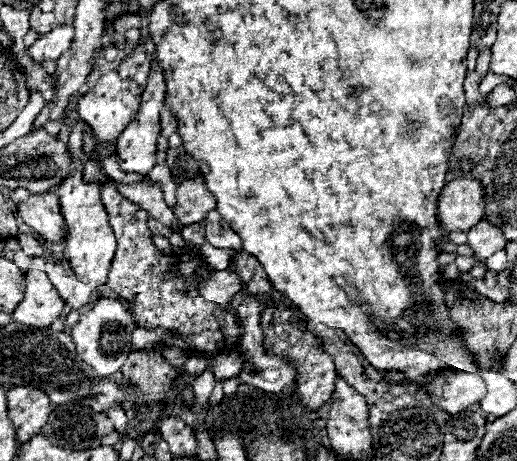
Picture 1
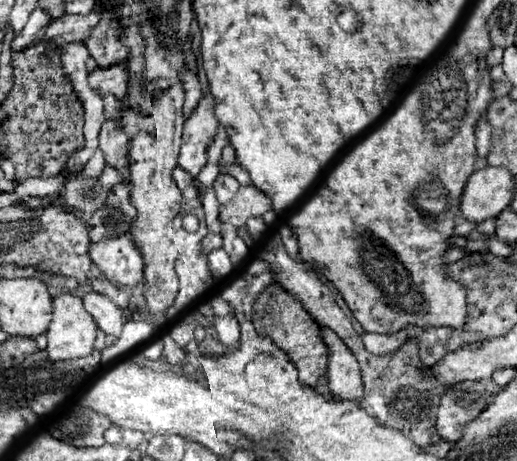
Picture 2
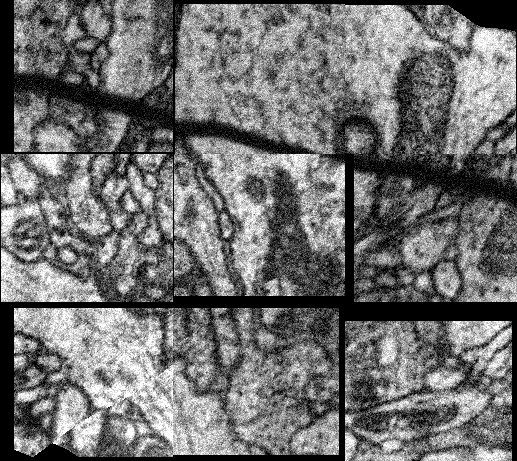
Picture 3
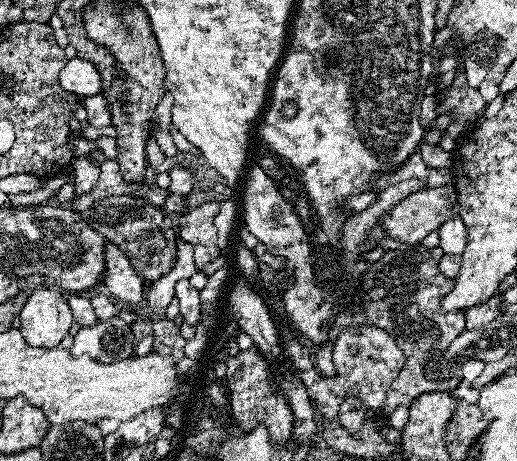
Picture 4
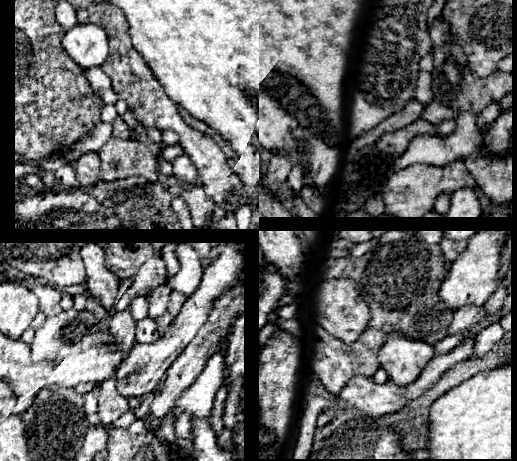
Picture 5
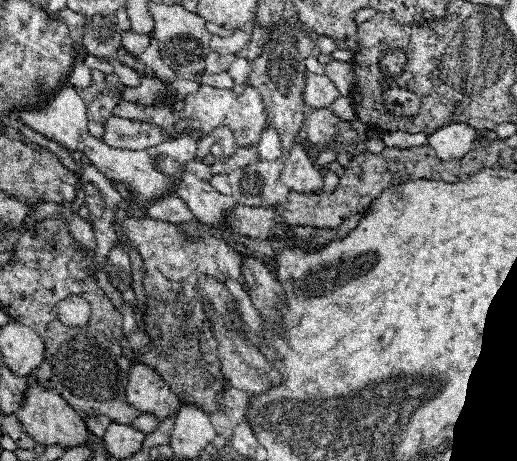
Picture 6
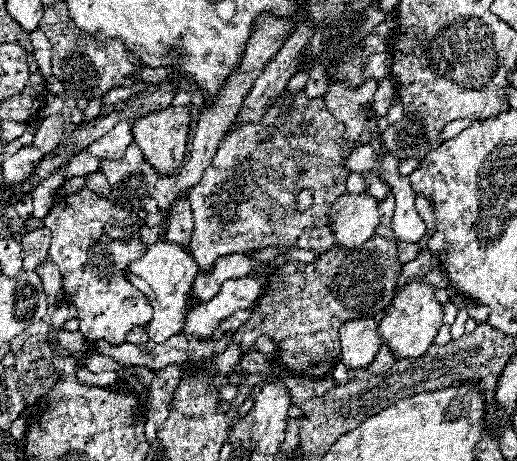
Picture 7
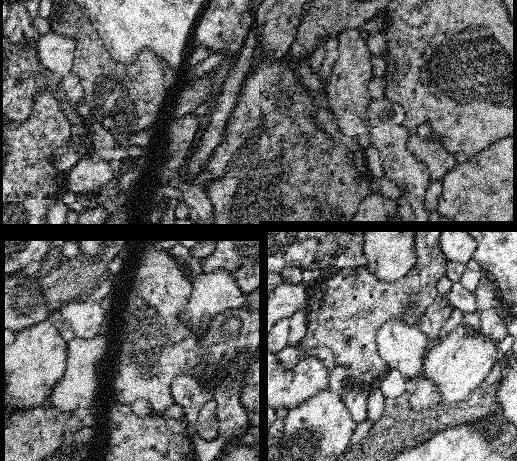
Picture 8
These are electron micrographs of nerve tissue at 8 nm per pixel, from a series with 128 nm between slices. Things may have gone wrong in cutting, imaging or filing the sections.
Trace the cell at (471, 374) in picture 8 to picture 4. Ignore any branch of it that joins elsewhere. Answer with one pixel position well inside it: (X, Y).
(493, 164)

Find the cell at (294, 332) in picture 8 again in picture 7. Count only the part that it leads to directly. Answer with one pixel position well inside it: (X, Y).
(235, 322)

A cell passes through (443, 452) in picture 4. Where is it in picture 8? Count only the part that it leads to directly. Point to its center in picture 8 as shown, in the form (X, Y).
(404, 347)

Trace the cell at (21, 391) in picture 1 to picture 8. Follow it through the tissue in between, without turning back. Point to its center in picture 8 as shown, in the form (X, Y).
(31, 436)

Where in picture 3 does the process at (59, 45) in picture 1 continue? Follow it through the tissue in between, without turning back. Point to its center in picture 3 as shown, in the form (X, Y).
(97, 25)

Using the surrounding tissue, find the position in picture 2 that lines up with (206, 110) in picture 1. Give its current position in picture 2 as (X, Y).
(263, 111)

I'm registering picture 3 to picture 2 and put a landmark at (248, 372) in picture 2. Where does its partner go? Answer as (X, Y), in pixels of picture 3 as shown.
(145, 353)

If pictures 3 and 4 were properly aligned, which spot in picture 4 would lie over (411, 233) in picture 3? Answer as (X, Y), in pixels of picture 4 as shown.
(411, 203)

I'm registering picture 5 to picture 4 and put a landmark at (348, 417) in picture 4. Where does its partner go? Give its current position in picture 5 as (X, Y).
(332, 373)

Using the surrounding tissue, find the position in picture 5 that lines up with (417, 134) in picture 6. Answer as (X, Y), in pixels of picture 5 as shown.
(91, 77)

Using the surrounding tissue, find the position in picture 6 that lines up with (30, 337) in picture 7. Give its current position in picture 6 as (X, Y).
(141, 35)

